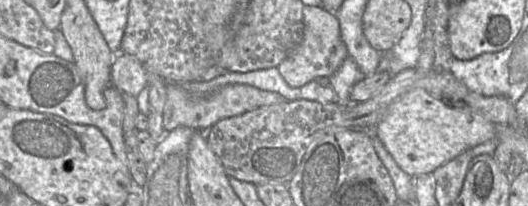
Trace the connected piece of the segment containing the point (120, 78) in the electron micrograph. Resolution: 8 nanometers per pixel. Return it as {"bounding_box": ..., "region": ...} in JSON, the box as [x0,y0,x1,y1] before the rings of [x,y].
{"bounding_box":[110,53,149,97],"region":[[[118,53],[111,64],[110,85],[123,94],[136,97],[149,85],[148,75],[136,57]]]}

